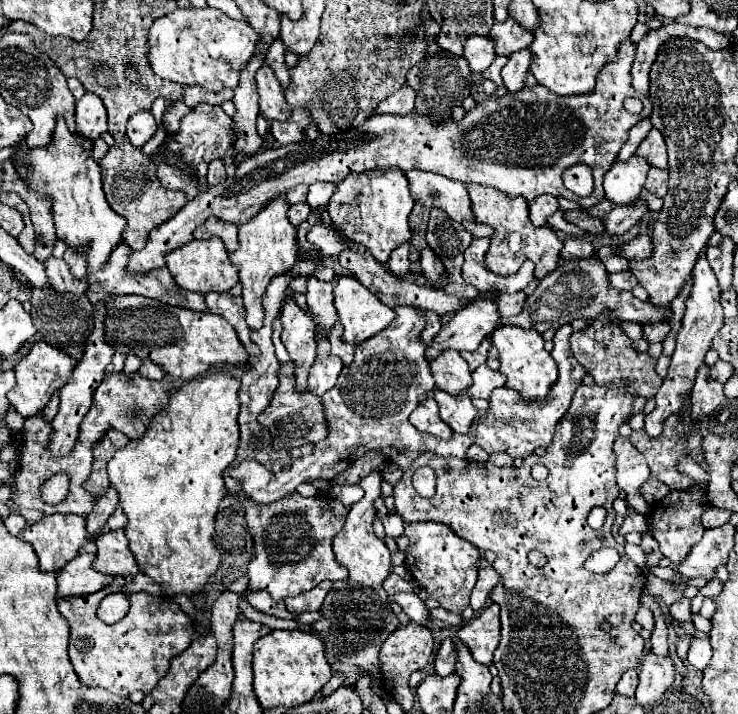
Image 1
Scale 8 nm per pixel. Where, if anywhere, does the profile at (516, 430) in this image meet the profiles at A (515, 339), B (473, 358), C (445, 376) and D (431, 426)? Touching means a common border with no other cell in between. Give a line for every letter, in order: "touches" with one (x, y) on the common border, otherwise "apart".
A: touches (543, 398)
B: apart
C: apart
D: apart

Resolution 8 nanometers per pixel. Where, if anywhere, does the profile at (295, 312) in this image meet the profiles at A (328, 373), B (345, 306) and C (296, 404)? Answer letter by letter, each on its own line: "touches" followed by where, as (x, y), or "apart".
A: touches (308, 373)
B: apart
C: touches (293, 380)

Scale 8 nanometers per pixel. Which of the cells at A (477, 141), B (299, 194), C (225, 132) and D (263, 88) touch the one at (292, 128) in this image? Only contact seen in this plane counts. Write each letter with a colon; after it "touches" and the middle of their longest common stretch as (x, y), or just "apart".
A: touches (298, 142)
B: apart
C: apart
D: touches (283, 120)

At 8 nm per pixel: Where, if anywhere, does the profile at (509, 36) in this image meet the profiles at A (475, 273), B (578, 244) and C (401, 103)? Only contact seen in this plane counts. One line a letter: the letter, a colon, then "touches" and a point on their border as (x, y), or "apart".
A: apart
B: apart
C: apart

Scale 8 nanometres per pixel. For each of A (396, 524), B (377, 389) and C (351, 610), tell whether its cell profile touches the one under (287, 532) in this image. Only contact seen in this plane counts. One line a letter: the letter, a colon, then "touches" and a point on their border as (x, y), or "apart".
A: apart
B: touches (270, 503)
C: touches (335, 554)

